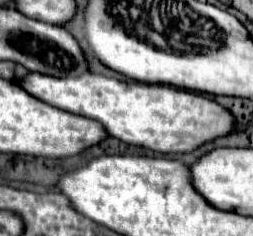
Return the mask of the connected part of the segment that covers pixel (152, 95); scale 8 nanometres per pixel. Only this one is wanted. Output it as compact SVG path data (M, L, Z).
M32 72L22 80L22 88L54 108L98 120L110 136L126 144L150 148L162 154L194 152L202 144L222 138L236 128L236 118L216 100L162 84L144 84L134 80L122 82L92 72L78 78L54 78Z

